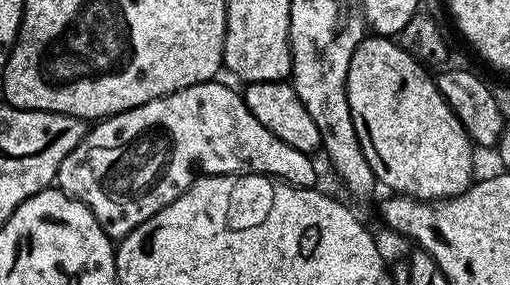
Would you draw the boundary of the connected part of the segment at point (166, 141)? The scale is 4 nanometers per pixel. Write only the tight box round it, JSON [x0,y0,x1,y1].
[55,80,318,240]

